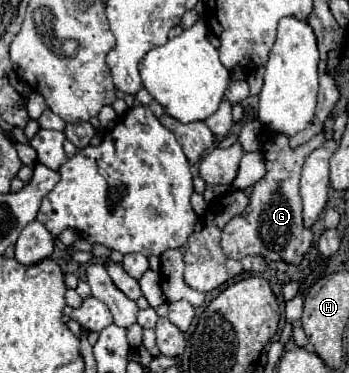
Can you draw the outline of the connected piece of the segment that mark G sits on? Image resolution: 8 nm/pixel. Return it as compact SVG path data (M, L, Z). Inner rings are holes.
M265 127L261 129L263 135L263 145L261 153L265 157L265 167L267 173L261 181L253 185L253 191L249 195L249 205L247 209L233 217L221 237L221 245L227 257L241 259L243 257L243 245L259 245L259 255L267 261L291 261L291 263L301 263L303 255L311 249L313 243L313 233L309 227L303 225L303 205L301 205L301 195L299 195L299 177L301 177L301 167L305 157L321 147L325 143L325 133L317 133L311 141L291 147L289 137L283 133L271 133Z

